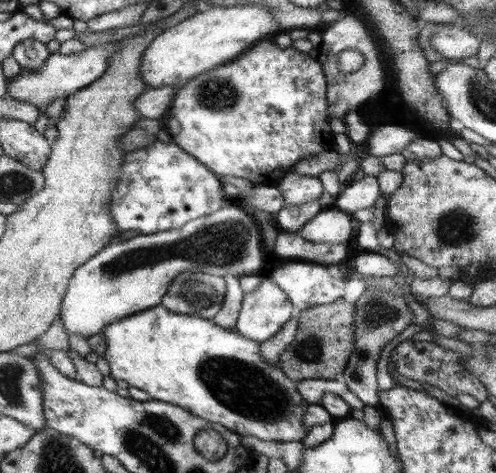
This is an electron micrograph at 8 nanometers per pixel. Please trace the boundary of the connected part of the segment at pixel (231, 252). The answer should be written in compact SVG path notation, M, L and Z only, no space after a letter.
M237 201L221 208L212 215L206 215L190 221L184 227L154 234L139 234L130 239L110 242L88 263L78 267L67 290L66 298L61 304L61 319L68 335L74 334L88 338L102 333L109 324L120 322L127 316L157 307L168 294L176 276L186 272L210 273L214 276L244 276L260 274L264 264L262 241L258 234L258 226L252 218L252 212L245 209Z

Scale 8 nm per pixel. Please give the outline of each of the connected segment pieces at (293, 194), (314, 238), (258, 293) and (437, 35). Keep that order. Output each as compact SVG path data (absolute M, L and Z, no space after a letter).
M292 171L287 172L276 187L282 193L285 204L294 206L319 200L323 193L323 185L318 177Z
M326 208L306 223L298 234L316 244L348 243L354 234L352 215L338 208Z
M261 275L258 288L252 292L244 293L234 329L242 333L242 336L249 337L250 340L263 343L268 339L272 339L292 319L296 312L292 301L280 285L273 281L270 276Z
M443 24L430 34L428 40L428 46L430 45L444 58L452 61L477 55L480 44L480 39L475 34L454 26L443 26Z

